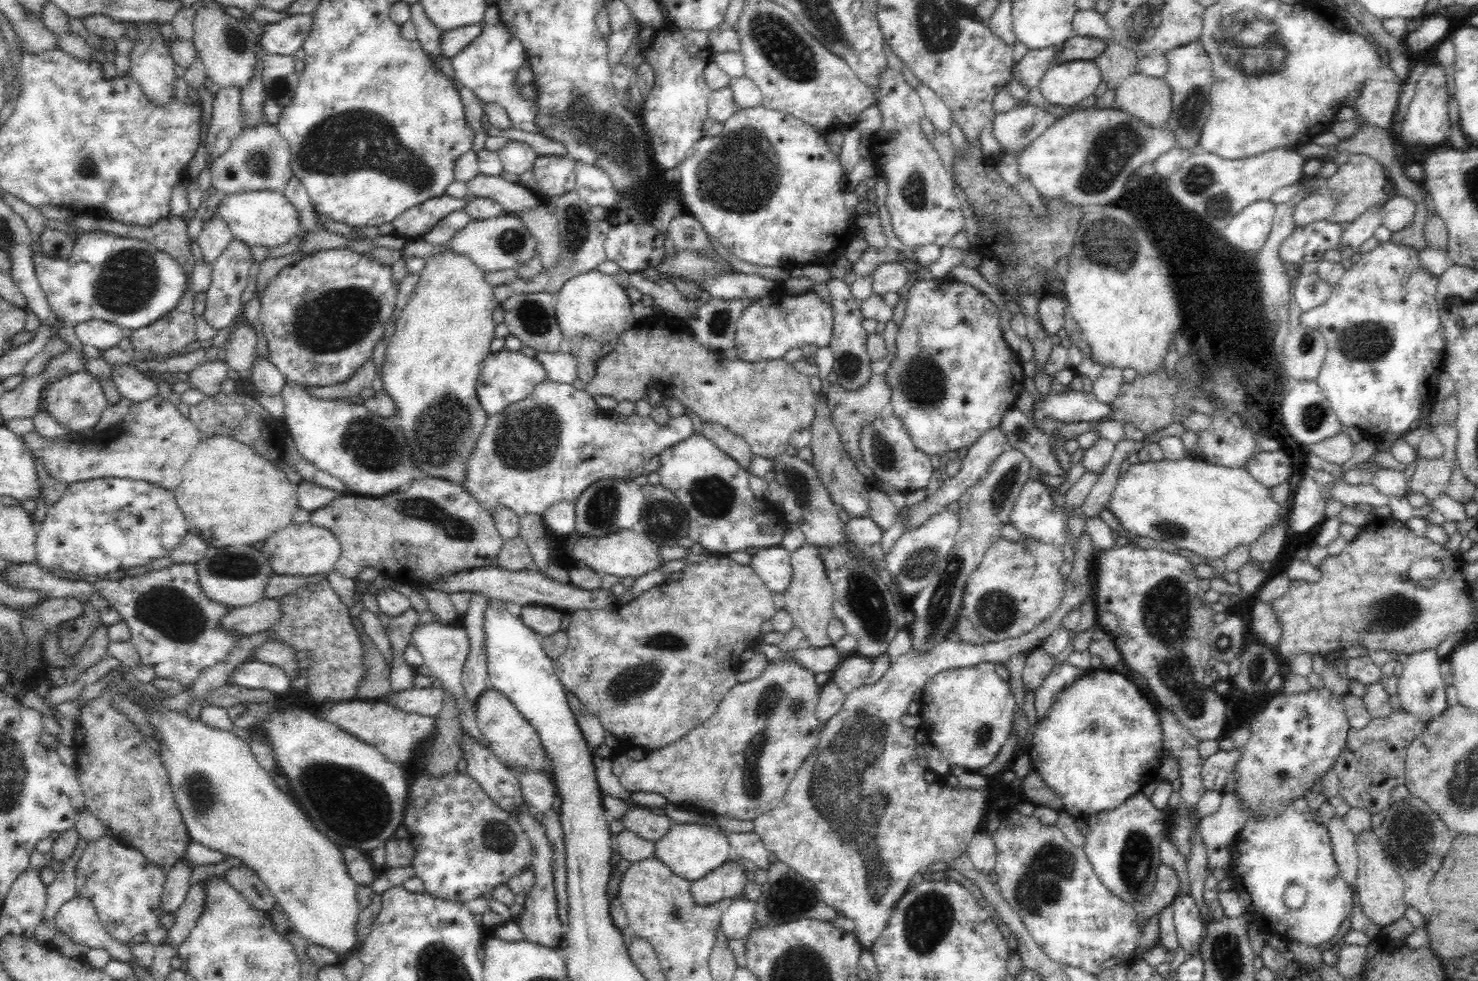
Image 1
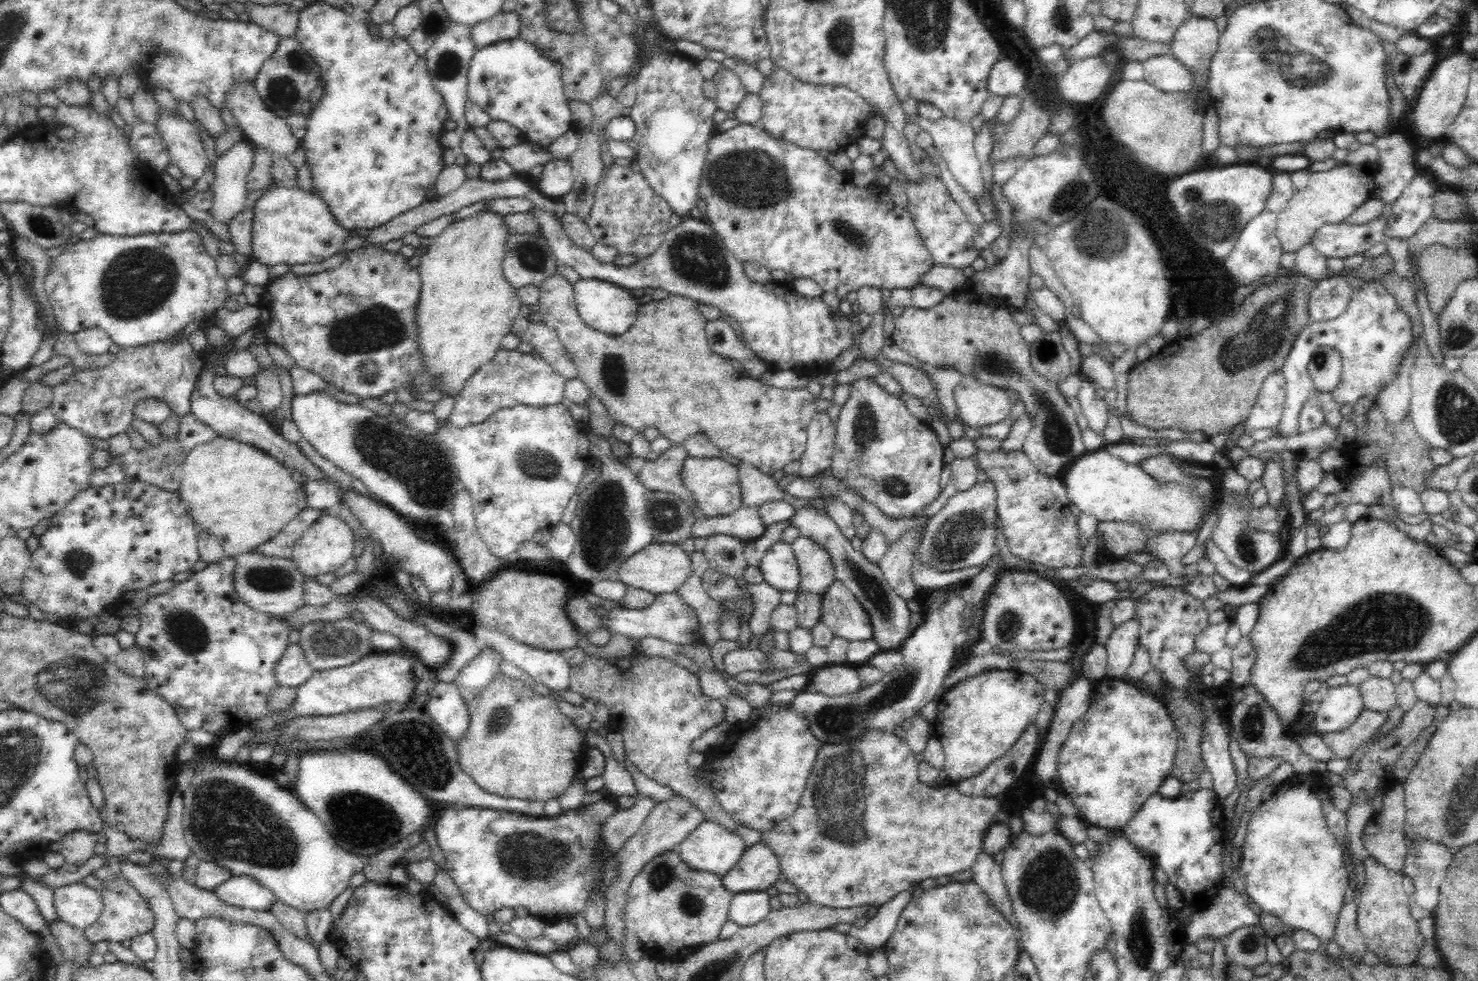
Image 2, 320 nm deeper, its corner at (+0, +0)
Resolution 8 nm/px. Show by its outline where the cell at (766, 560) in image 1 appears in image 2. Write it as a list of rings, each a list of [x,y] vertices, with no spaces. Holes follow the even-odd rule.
[[[782,540],[772,544],[758,566],[763,580],[770,586],[781,592],[799,590],[801,576],[791,544]]]

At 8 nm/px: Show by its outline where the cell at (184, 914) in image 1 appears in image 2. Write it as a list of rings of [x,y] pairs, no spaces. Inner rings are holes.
[[[232,875],[213,889],[222,902],[253,910],[269,911],[279,900],[260,881],[248,875]]]

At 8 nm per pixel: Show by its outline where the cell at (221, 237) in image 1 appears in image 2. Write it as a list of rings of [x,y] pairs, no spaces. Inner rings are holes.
[[[242,138],[216,160],[216,179],[209,190],[214,193],[214,199],[208,212],[227,226],[238,212],[252,206],[246,184],[253,168],[254,152],[254,145]]]

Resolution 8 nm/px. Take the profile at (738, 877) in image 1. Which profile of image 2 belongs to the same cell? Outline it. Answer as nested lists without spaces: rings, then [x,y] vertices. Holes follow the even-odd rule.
[[[762,839],[746,847],[734,868],[722,876],[722,883],[732,894],[766,891],[780,876],[780,863],[774,851]]]

